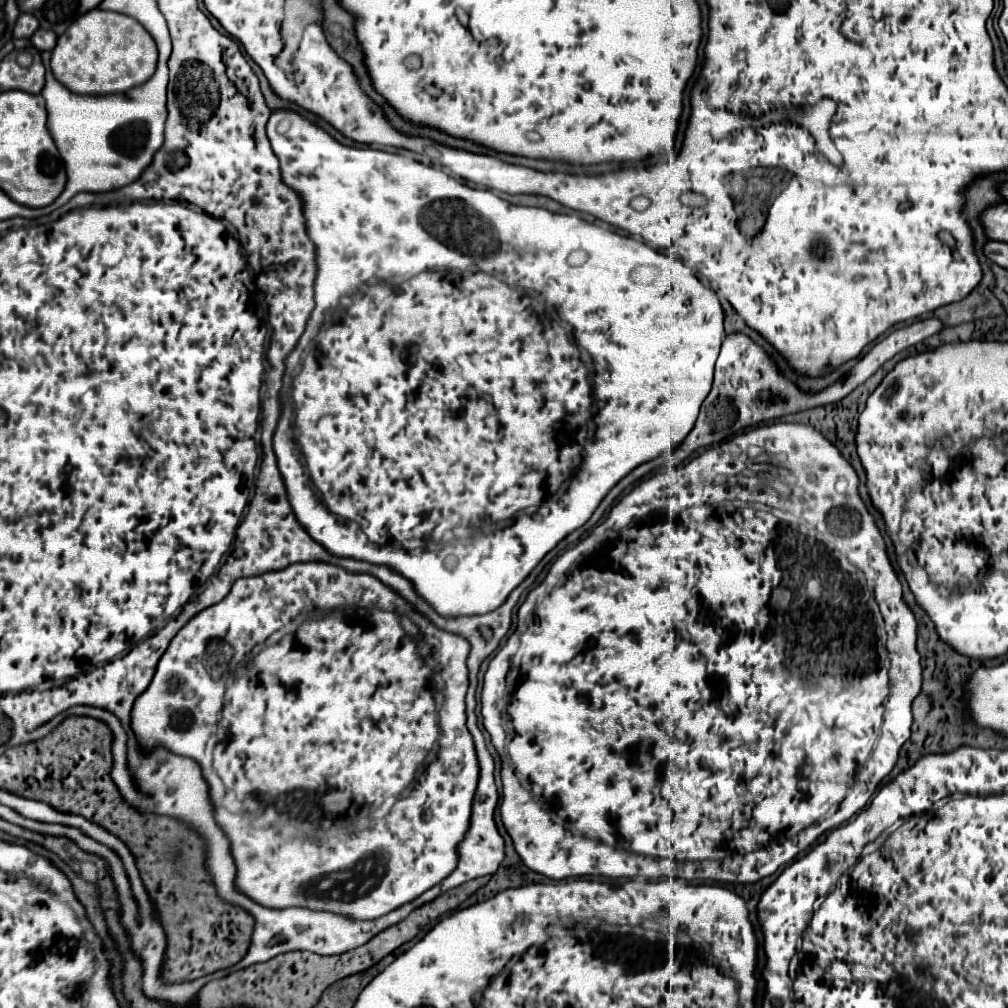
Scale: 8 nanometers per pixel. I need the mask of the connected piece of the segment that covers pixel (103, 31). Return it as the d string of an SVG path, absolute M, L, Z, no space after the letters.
M92 9L78 17L52 49L52 73L70 91L80 95L124 93L146 83L156 71L156 43L150 33L134 19L114 11Z

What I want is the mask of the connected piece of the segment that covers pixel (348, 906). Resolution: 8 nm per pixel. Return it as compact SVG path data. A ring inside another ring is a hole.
M294 563L294 565L290 565L290 567L286 567L286 571L274 571L274 575L268 575L268 573L266 573L266 575L258 575L258 579L238 579L238 581L236 581L236 583L234 583L234 587L232 587L232 589L230 589L230 595L226 595L226 599L222 599L222 603L216 603L216 605L214 605L214 607L208 607L208 609L206 609L206 611L200 611L200 613L198 613L198 615L196 615L196 617L194 617L194 619L192 619L192 621L190 621L190 623L188 623L188 625L186 625L186 627L184 627L184 629L182 629L182 631L180 631L180 633L178 633L178 635L176 635L176 637L174 637L174 639L172 639L172 641L170 641L170 647L168 647L168 649L166 649L166 655L162 655L162 659L160 659L160 663L158 663L158 669L156 669L156 675L154 675L154 679L152 679L152 683L150 683L150 687L148 687L148 689L146 689L146 691L144 691L144 693L142 693L142 695L140 695L140 697L138 697L138 699L136 699L136 703L134 703L134 711L132 711L132 723L130 723L130 725L132 725L132 731L134 731L134 735L136 735L136 739L138 739L138 743L142 743L142 753L150 753L150 747L166 747L166 749L168 749L168 751L170 751L170 753L176 753L176 755L180 755L180 757L190 757L190 759L194 759L194 761L198 761L198 764L199 764L199 765L200 765L200 766L201 766L201 768L202 768L202 770L203 770L203 777L204 777L204 778L205 778L205 780L206 780L206 781L207 781L207 783L208 783L208 786L209 786L209 795L210 795L210 785L214 785L214 787L226 787L226 795L230 795L230 797L228 797L228 799L232 799L232 797L234 797L234 799L238 799L238 801L240 801L240 803L242 803L242 815L240 815L240 813L238 813L238 819L236 819L236 821L234 821L234 819L232 819L232 817L230 817L230 815L232 815L232 813L228 813L228 811L226 811L226 809L222 809L222 807L216 807L216 821L218 821L218 823L222 823L222 821L230 821L230 823L228 823L228 825L226 825L226 827L220 827L220 829L222 829L222 833L224 833L224 835L226 835L226 837L228 837L228 841L230 841L230 851L232 851L232 857L234 857L234 863L236 863L236 871L238 871L238 879L234 879L234 887L238 887L238 891L242 891L242 895L250 895L250 899L254 899L254 901L256 901L256 903L262 903L262 905L264 905L264 907L272 907L272 909L286 909L286 907L310 907L310 911L330 911L330 913L338 913L338 915L346 915L346 919L358 919L358 921L372 921L372 919L378 919L378 917L382 917L382 915L386 915L386 913L388 913L388 911L394 911L394 909L398 909L398 907L402 907L402 905L406 905L406 903L410 903L410 901L412 901L412 899L414 899L414 897L420 897L420 895L422 895L422 893L424 893L424 891L428 891L428 889L430 889L430 887L434 887L434 885L436 885L436 883L440 883L440 881L442 881L442 879L446 879L446 877L448 877L448 875L450 875L450 873L452 873L452 871L454 871L454 867L456 867L456 865L458 865L458 845L460 845L460 843L462 843L462 839L464 839L464 837L466 837L466 831L468 831L468 829L470 829L470 815L472 815L472 801L474 801L474 791L476 791L476 789L478 789L478 757L476 757L476 749L474 749L474 741L472 741L472 735L470 735L470 731L468 731L468 727L466 727L466 704L465 704L465 703L466 703L466 701L465 701L465 697L466 697L466 693L467 693L467 691L468 691L468 667L467 667L467 665L466 665L466 661L467 661L467 659L468 659L468 653L470 653L470 647L468 647L468 645L466 645L466 639L464 639L464 637L462 637L462 635L454 635L454 633L450 633L450 631L444 631L444 629L440 629L440 627L436 627L436 625L434 625L434 623L432 623L432 621L429 621L429 620L428 620L428 619L427 619L427 618L426 618L426 617L424 617L424 616L423 616L423 615L422 615L422 614L420 614L420 613L419 613L419 612L418 612L418 611L416 611L416 609L414 609L414 607L413 607L413 606L412 606L412 605L410 605L410 603L406 603L406 601L404 601L404 599L402 599L402 597L400 597L400 595L398 595L398 593L396 593L396 592L395 592L395 591L394 591L394 590L393 590L393 589L391 589L391 588L389 588L389 587L388 587L388 586L386 586L386 585L384 585L384 584L383 584L383 583L382 583L382 582L381 582L381 581L380 581L380 580L378 580L378 579L374 579L374 577L372 577L372 575L368 575L368 573L362 573L362 575L358 575L358 573L352 573L352 571L346 571L346 569L342 569L342 567L338 567L338 565L332 565L332 563ZM352 605L360 605L360 607L356 607L356 609L338 609L338 613L340 613L340 615L326 615L326 613L324 613L324 615L318 615L318 617L314 617L314 615L308 615L308 617L306 617L306 619L304 619L304 621L302 621L302 623L300 623L300 625L298 625L298 627L296 627L296 629L294 629L294 631L292 631L292 633L286 633L286 635L284 635L284 637L282 637L282 639L280 639L280 641L278 641L278 643L272 643L272 645L268 645L268 643L264 643L264 641L266 641L266 639L268 639L268 635L272 635L272 633L274 633L274 631L278 631L278 629L280 629L280 627L282 627L282 625L284 625L284 623L288 623L288 621L290 621L290 619L296 619L296 615L298 615L298 613L312 613L312 611L316 611L316 609L324 609L324 611L330 611L330 609L332 609L332 611L334 611L334 609L336 609L336 607L352 607ZM402 616L408 616L408 617L410 617L410 619L411 619L411 620L412 620L412 621L413 621L413 622L414 622L414 623L415 623L415 624L416 624L416 625L417 625L417 626L418 626L418 628L419 628L419 629L420 629L420 631L421 631L421 633L422 633L422 635L423 635L423 637L424 637L424 639L425 639L425 641L426 641L426 642L428 642L428 643L429 643L429 644L430 644L430 645L431 645L431 646L432 646L432 650L431 650L431 653L430 653L430 655L429 655L429 657L434 657L434 690L436 690L436 691L438 691L438 692L441 692L441 693L443 693L443 696L444 696L444 700L443 700L443 703L442 703L442 707L440 707L440 723L438 723L438 703L436 703L436 699L434 699L434 693L432 693L432 691L430 691L430 687L428 687L428 677L430 677L430 667L426 667L426 659L422 659L422 653L420 653L420 649L418 649L418 641L414 641L414 639L412 639L412 637L410 637L410 635L408 635L408 633L406 633L406 631L404 631L404 627L402 627L402 625L400 625L400 617L402 617ZM210 641L224 641L224 643L228 643L228 645L230 645L230 647L232 647L232 649L234 649L234 655L236 655L236 659L234 659L234 661L238 661L238 663L234 663L234 667L232 667L232 671L230 671L230 673L228 673L228 675L226 675L226 677L220 677L220 679L212 679L212 677L210 677L210 669L208 669L208 667L206 667L206 647L208 647L208 643L210 643ZM218 719L220 719L220 729L218 729L218 751L214 751L214 745L216 745L216 723L218 723ZM434 743L437 743L437 751L436 751L436 756L435 756L435 758L433 758L433 760L432 760L432 761L430 761L430 759L432 759L432 755L430 755L430 751L434 751Z

